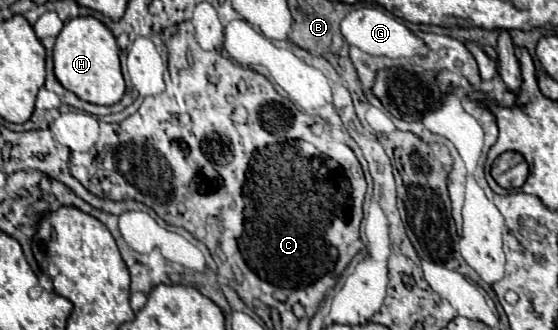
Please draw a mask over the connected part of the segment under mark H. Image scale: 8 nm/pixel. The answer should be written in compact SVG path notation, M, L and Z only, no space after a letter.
M74 17L64 23L54 43L54 73L56 79L80 99L96 105L114 105L124 95L124 77L120 71L118 45L112 31L96 17Z

